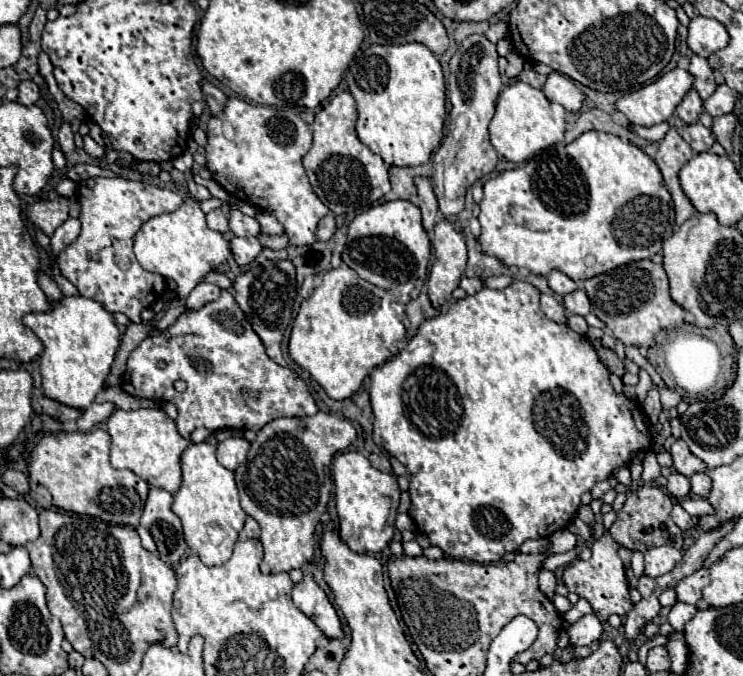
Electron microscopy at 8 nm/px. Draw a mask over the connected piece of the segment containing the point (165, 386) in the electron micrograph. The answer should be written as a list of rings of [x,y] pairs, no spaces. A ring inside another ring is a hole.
[[[221,290],[221,296],[199,310],[187,310],[183,312],[175,326],[187,326],[187,334],[169,336],[167,332],[145,338],[129,356],[127,370],[121,382],[121,388],[129,392],[135,398],[153,398],[157,402],[173,402],[177,406],[179,418],[179,434],[183,438],[189,438],[189,434],[195,428],[209,428],[209,430],[253,430],[259,432],[265,424],[277,420],[277,418],[303,418],[317,412],[315,398],[311,396],[309,388],[297,374],[285,366],[279,366],[273,362],[261,338],[251,328],[245,312],[239,308],[235,296],[227,290]],[[175,380],[183,380],[187,384],[185,392],[175,390]]]

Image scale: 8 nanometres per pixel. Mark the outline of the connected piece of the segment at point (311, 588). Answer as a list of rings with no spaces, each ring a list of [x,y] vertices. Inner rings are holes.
[[[303,576],[301,582],[295,584],[293,588],[293,604],[305,612],[325,636],[329,638],[341,638],[343,628],[339,622],[339,616],[329,602],[327,594],[315,584],[313,576]]]

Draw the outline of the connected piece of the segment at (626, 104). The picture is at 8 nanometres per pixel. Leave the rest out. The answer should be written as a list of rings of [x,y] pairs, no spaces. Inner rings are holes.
[[[675,68],[651,84],[621,96],[615,102],[615,108],[623,112],[631,124],[655,126],[671,118],[677,104],[683,100],[691,86],[693,76],[683,68]]]

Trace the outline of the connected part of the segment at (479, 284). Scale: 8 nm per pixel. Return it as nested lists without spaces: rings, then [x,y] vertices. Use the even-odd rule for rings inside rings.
[[[463,277],[459,286],[465,290],[467,295],[476,294],[481,288],[483,288],[483,282],[479,277],[468,278]]]

